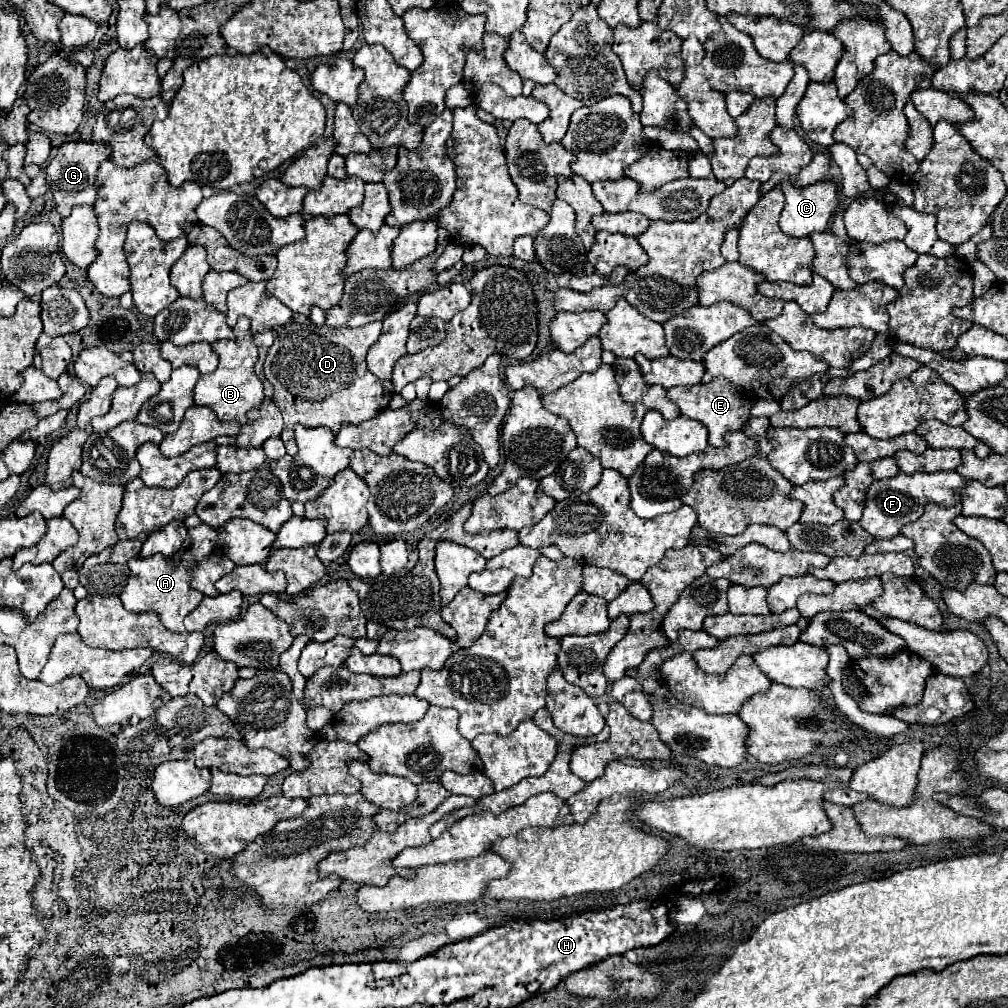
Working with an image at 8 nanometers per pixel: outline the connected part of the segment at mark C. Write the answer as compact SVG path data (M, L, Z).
M788 181L780 183L784 195L786 195L786 207L780 215L780 229L792 237L808 237L810 233L824 231L828 227L828 221L832 219L834 211L838 209L838 191L832 181L820 181L806 187L794 187Z

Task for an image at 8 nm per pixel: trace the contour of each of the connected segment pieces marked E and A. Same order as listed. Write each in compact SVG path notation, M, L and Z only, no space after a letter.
M718 377L712 379L708 385L692 385L692 387L672 387L666 391L666 397L678 405L680 413L696 419L706 425L708 429L708 445L712 447L724 447L724 435L728 431L738 431L746 419L748 419L748 409L752 405L750 397L742 387L736 387L734 383Z
M196 525L196 527L188 529L188 537L176 555L166 557L166 555L158 553L148 559L144 559L144 557L130 559L130 563L128 563L130 577L128 577L128 583L122 591L122 595L120 595L122 605L134 613L154 611L168 631L174 631L174 633L184 631L182 619L190 611L194 611L200 605L200 601L204 599L202 593L198 593L190 587L192 571L194 571L196 563L202 563L204 559L208 559L214 553L216 541L218 541L216 529L212 529L208 525Z

